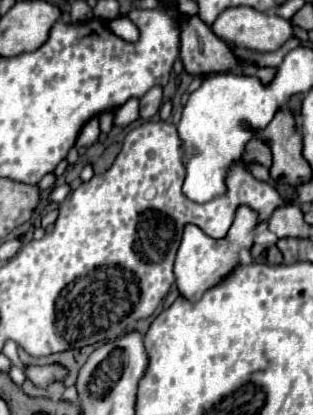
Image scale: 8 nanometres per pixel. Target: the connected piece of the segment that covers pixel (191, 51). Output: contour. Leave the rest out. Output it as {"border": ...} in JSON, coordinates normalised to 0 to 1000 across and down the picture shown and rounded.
{"border":[[[610,39],[597,48],[578,48],[578,145],[591,154],[591,169],[604,178],[681,178],[681,173],[789,173],[789,178],[808,178],[808,183],[827,183],[840,198],[859,198],[872,183],[879,183],[879,169],[872,164],[802,164],[802,159],[776,159],[757,149],[757,140],[744,135],[744,125],[732,120],[732,111],[700,96],[681,72],[642,53],[629,39]]]}

